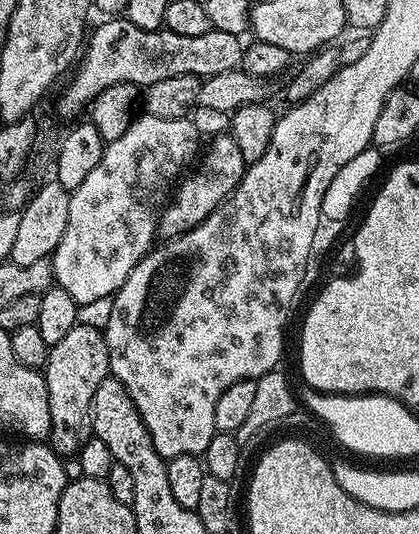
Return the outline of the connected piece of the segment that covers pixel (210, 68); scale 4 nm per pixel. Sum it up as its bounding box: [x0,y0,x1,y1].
[57,19,242,118]

